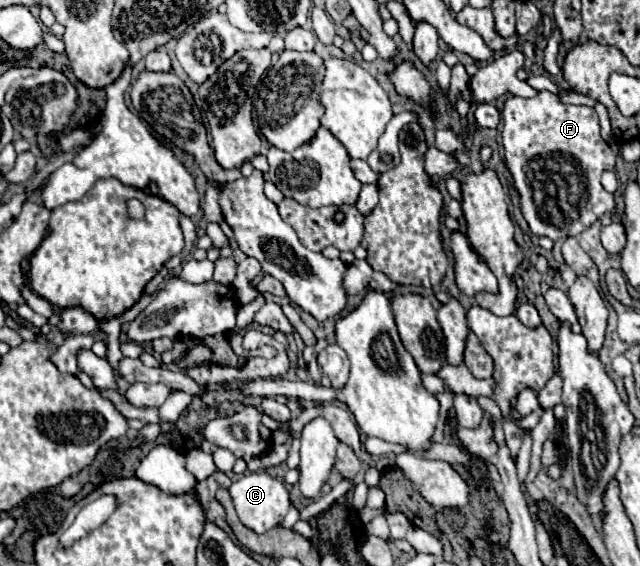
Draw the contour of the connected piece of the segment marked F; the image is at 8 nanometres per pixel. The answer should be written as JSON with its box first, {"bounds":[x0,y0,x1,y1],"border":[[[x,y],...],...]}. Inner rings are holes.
{"bounds":[502,91,616,241],"border":[[[538,91],[538,95],[530,99],[510,95],[502,109],[502,139],[504,159],[512,173],[514,187],[520,193],[524,219],[528,221],[534,235],[546,235],[552,241],[566,239],[568,235],[578,235],[604,213],[614,209],[614,195],[604,191],[600,185],[600,175],[604,171],[614,171],[616,157],[608,143],[600,137],[598,115],[592,107],[564,105],[560,103],[558,95],[550,91]]]}

